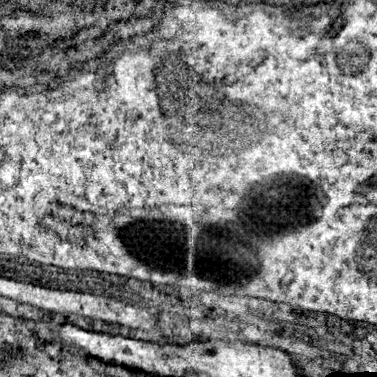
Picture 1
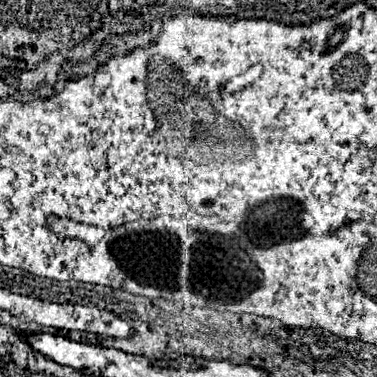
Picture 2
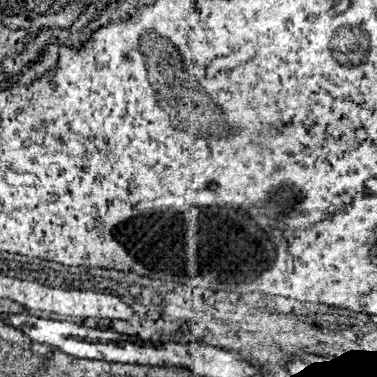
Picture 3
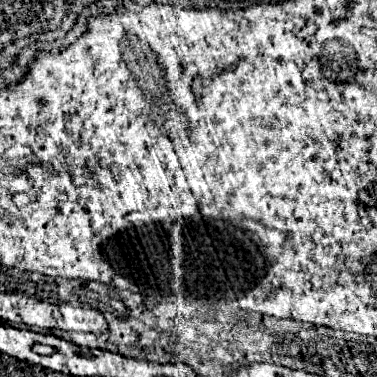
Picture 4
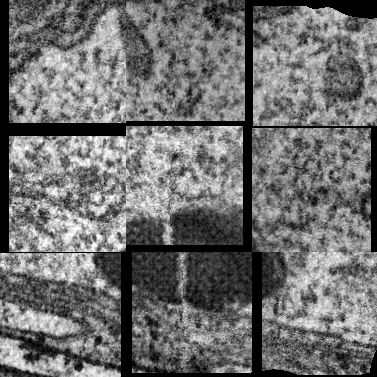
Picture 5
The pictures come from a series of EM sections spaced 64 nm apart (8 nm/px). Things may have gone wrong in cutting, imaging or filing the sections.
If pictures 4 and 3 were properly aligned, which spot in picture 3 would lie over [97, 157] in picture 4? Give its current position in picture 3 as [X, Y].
[110, 143]

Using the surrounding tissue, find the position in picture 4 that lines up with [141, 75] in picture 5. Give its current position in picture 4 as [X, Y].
[144, 73]

